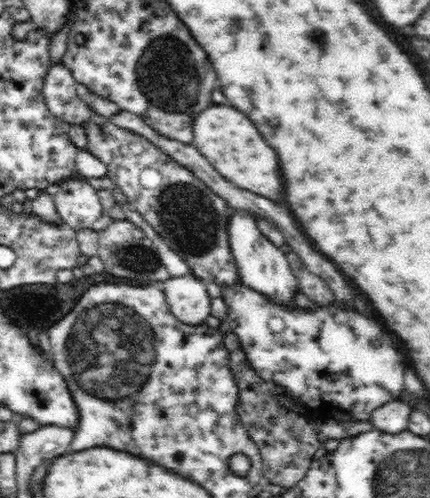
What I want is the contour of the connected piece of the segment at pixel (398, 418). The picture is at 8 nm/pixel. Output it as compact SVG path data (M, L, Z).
M394 400L375 409L368 421L374 430L397 434L407 429L411 411L412 408L408 404Z

